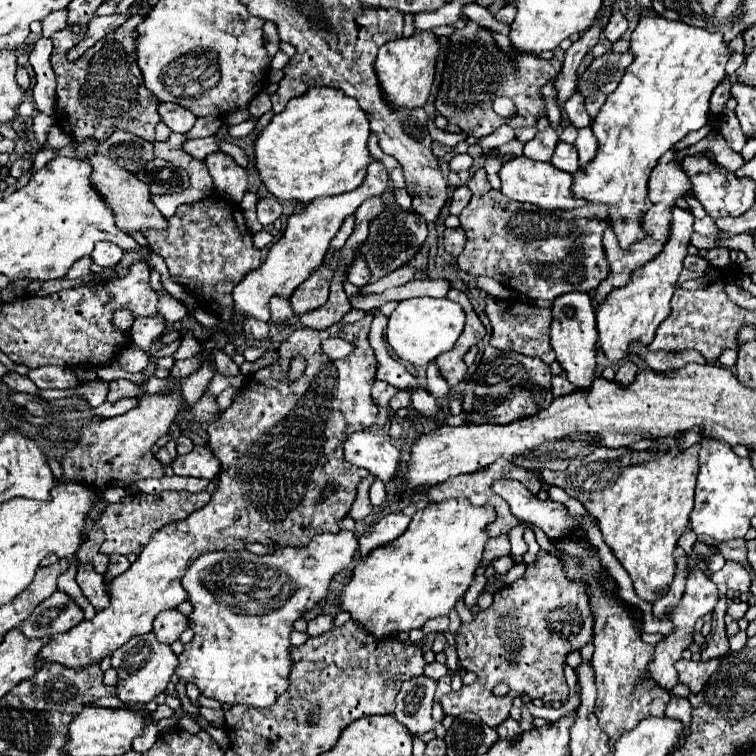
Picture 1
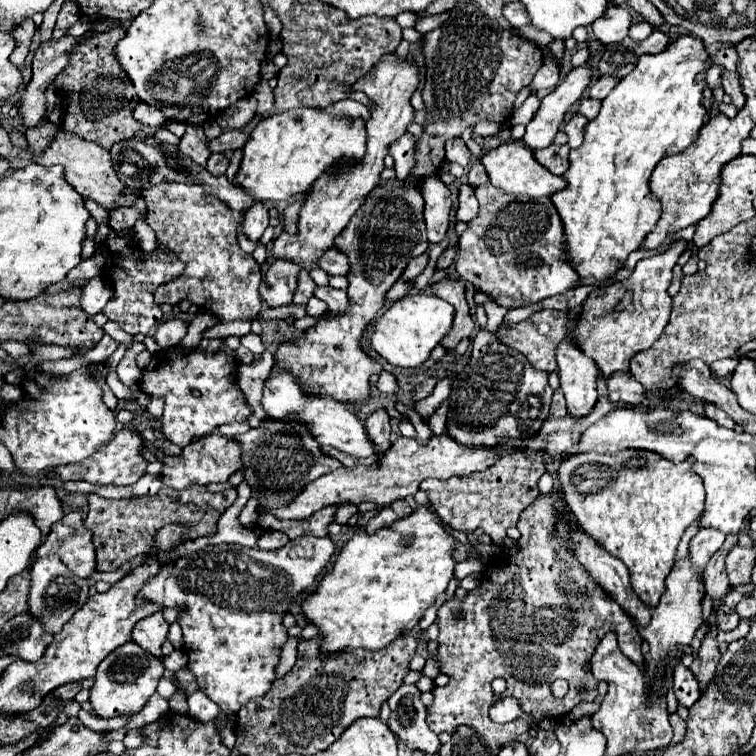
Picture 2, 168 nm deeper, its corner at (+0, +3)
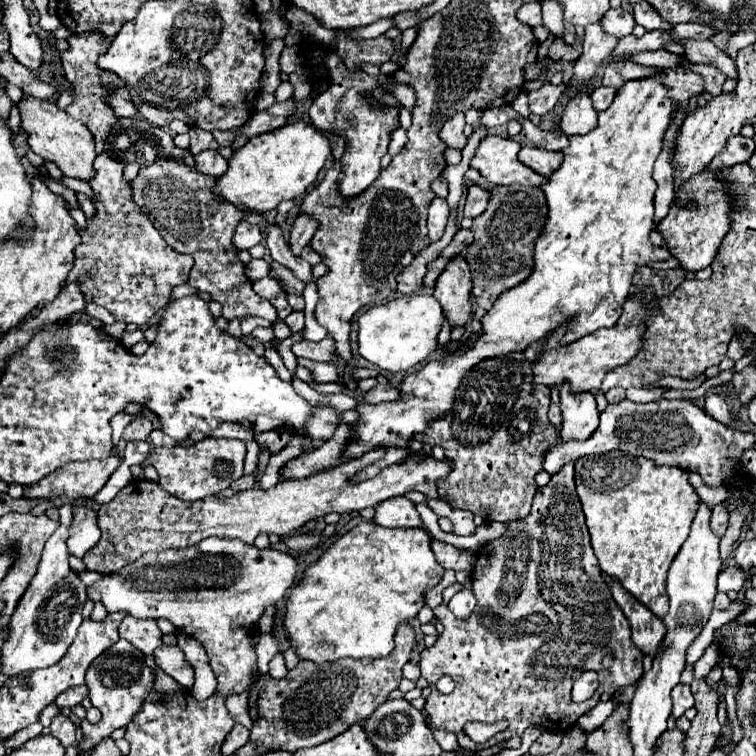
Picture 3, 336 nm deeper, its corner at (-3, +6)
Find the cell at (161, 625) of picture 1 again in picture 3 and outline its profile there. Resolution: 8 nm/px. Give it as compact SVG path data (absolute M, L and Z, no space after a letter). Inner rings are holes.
M127 615L121 621L117 631L119 631L121 639L127 639L133 647L143 651L145 655L151 655L151 651L155 651L157 647L163 645L163 641L161 641L163 633L153 619L133 619L131 615Z

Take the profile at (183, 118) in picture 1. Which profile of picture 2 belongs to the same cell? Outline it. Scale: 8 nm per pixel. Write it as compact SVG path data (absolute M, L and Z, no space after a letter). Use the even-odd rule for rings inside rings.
M140 102L134 108L134 118L138 118L146 126L168 126L168 122L170 122L158 106L152 106L146 102Z

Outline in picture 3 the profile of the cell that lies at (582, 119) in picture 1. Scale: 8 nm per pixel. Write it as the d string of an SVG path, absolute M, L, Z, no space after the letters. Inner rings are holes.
M597 87L593 93L591 93L591 99L593 99L593 107L597 111L605 111L613 99L617 95L617 89L615 87Z

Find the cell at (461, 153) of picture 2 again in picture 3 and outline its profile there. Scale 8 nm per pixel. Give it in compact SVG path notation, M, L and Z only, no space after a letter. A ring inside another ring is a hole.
M455 113L447 123L445 127L441 129L441 139L453 147L453 149L463 149L467 145L467 137L463 133L465 129L465 113Z

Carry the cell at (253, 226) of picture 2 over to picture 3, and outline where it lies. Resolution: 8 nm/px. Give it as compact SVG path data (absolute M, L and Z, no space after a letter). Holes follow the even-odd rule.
M243 219L243 221L237 225L237 229L235 229L233 247L235 247L237 251L243 251L243 249L249 251L253 245L261 243L261 239L263 239L263 235L261 235L259 227L257 227L257 225L251 225L251 223L247 223L247 221Z

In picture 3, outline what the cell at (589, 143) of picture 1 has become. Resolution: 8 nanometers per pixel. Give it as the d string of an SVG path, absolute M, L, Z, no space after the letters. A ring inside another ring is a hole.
M585 91L575 93L561 117L561 131L565 135L585 135L597 127L597 111L593 109L591 97Z

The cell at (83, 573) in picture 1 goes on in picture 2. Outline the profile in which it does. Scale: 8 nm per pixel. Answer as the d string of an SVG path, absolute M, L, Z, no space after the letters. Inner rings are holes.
M68 512L52 526L46 542L38 546L34 560L50 554L60 556L60 560L84 580L88 580L96 570L96 550L92 546L92 534L84 528L80 512Z

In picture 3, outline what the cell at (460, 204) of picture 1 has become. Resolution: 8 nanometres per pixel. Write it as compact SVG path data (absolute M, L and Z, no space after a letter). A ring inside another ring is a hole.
M471 185L467 193L467 201L465 201L465 217L471 217L471 219L479 217L487 209L489 199L491 199L491 191L479 185Z

